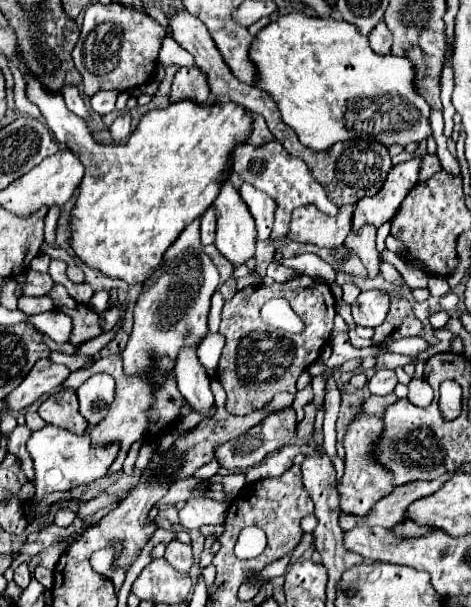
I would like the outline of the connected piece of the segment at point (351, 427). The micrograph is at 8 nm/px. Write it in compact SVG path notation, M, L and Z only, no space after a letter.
M356 414L346 426L346 434L342 442L346 450L346 470L336 486L340 494L340 512L344 514L364 516L380 498L392 492L392 474L388 474L388 470L378 466L372 458L376 438L380 438L380 430L382 430L382 418L370 414Z

